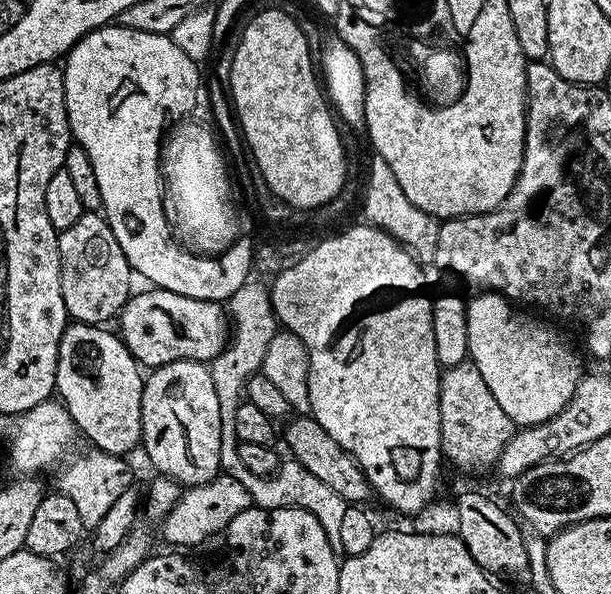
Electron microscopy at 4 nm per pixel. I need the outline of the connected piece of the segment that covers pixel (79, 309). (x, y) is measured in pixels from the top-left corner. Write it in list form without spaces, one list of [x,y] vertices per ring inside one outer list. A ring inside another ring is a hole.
[[[85,211],[73,227],[59,233],[61,259],[61,295],[65,299],[67,316],[72,322],[102,326],[107,320],[118,318],[128,297],[132,296],[133,270],[117,243],[117,235],[109,227],[106,217],[95,211]]]

